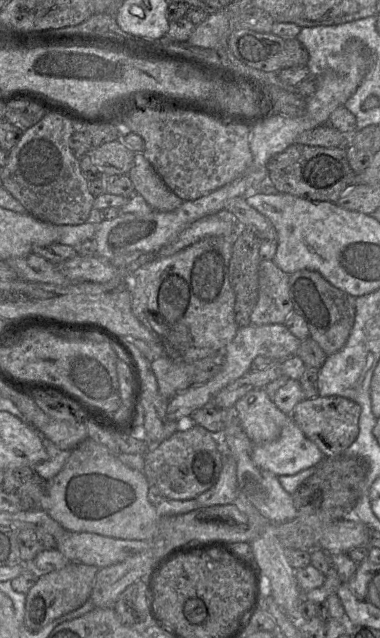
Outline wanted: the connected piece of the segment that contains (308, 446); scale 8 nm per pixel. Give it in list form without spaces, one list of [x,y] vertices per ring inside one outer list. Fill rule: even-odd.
[[[291,419],[283,427],[277,439],[254,445],[252,458],[260,468],[282,476],[316,467],[326,457]]]

